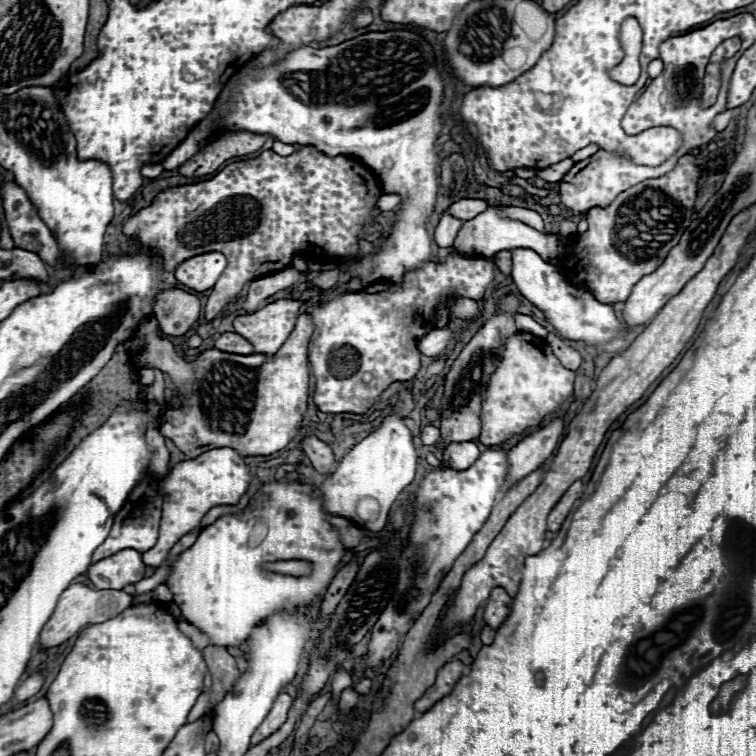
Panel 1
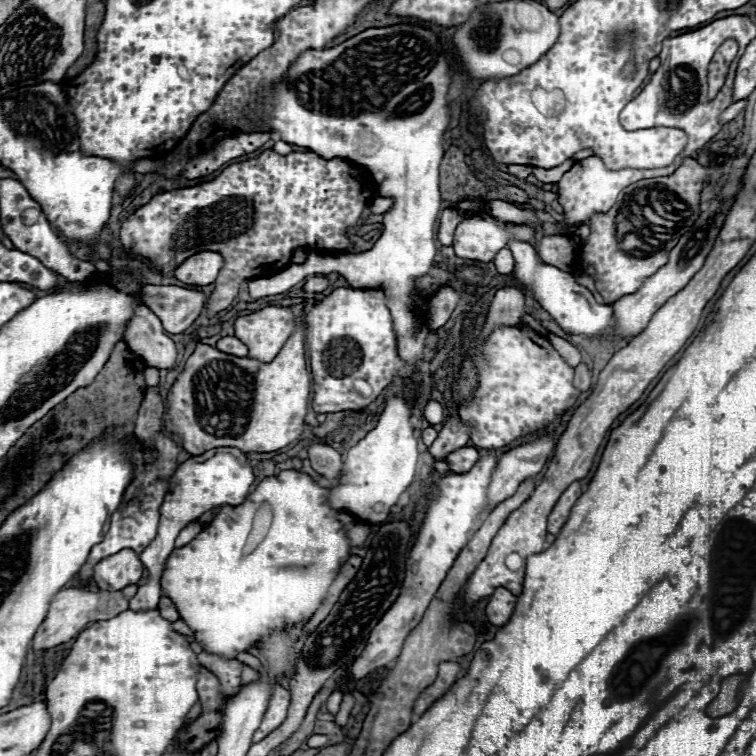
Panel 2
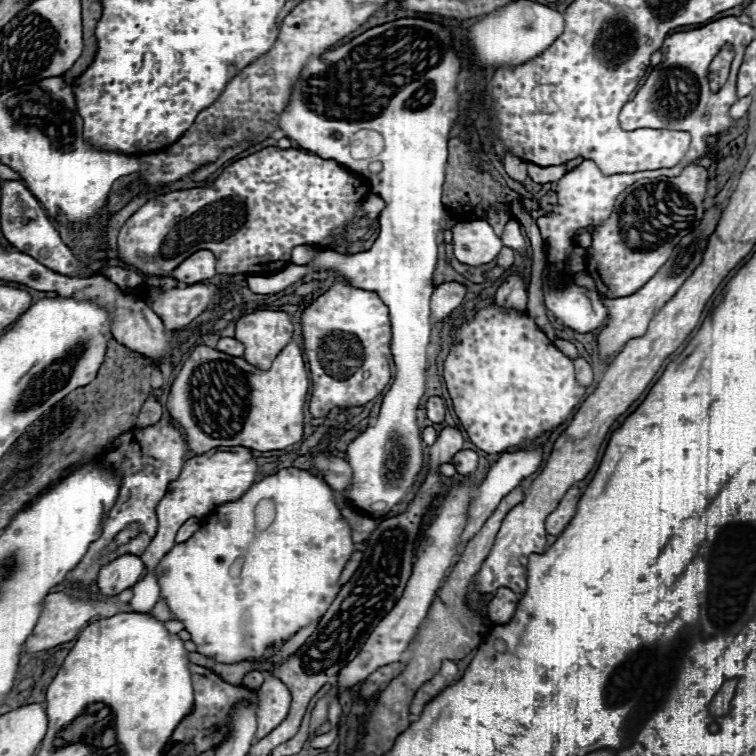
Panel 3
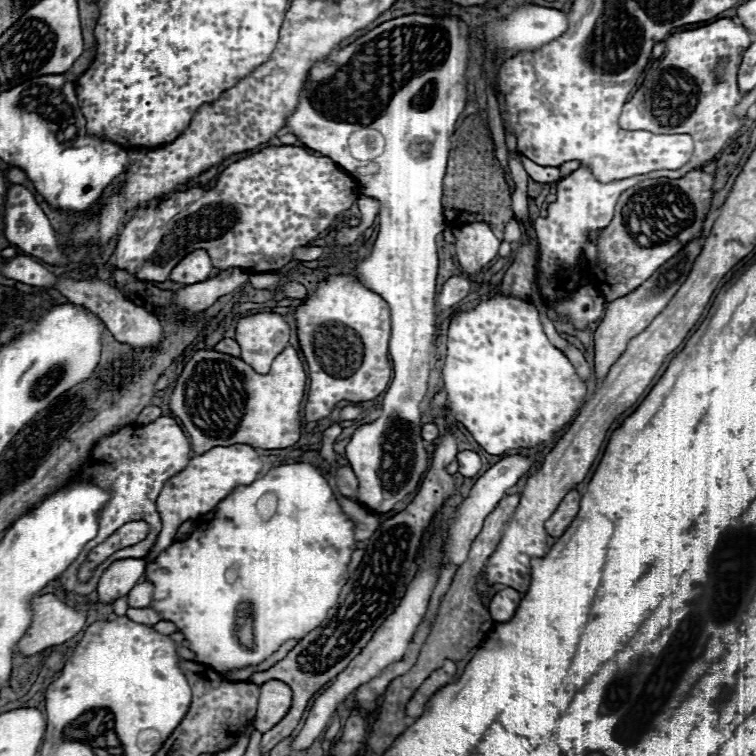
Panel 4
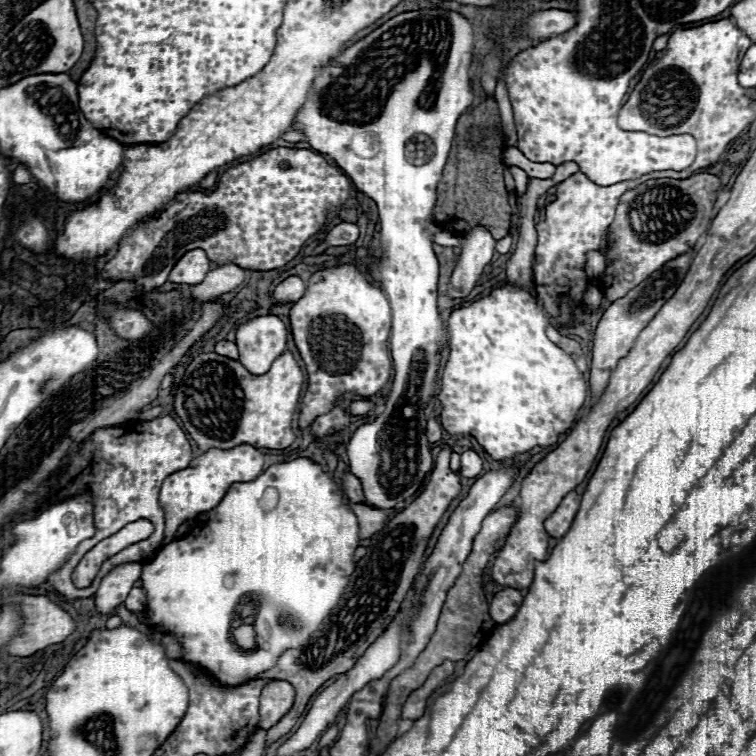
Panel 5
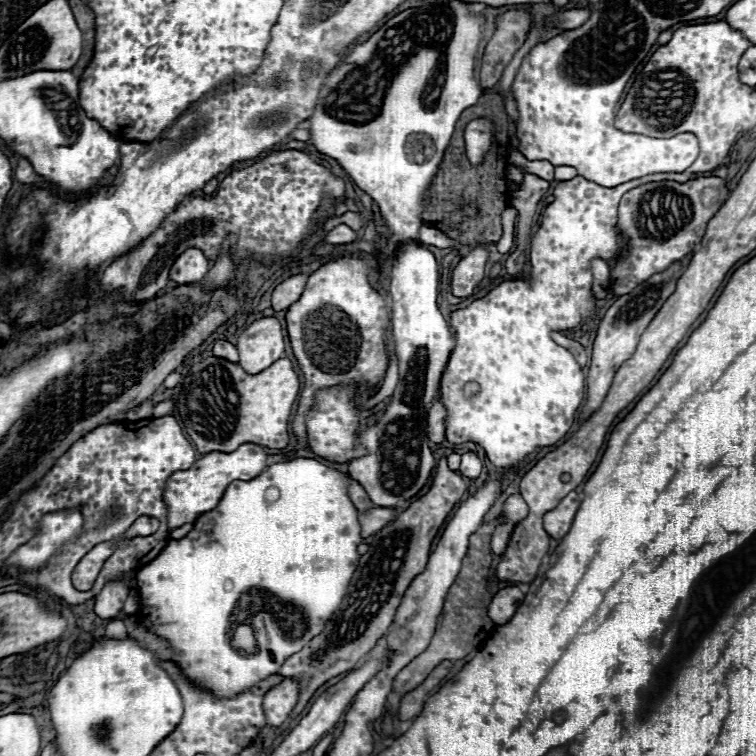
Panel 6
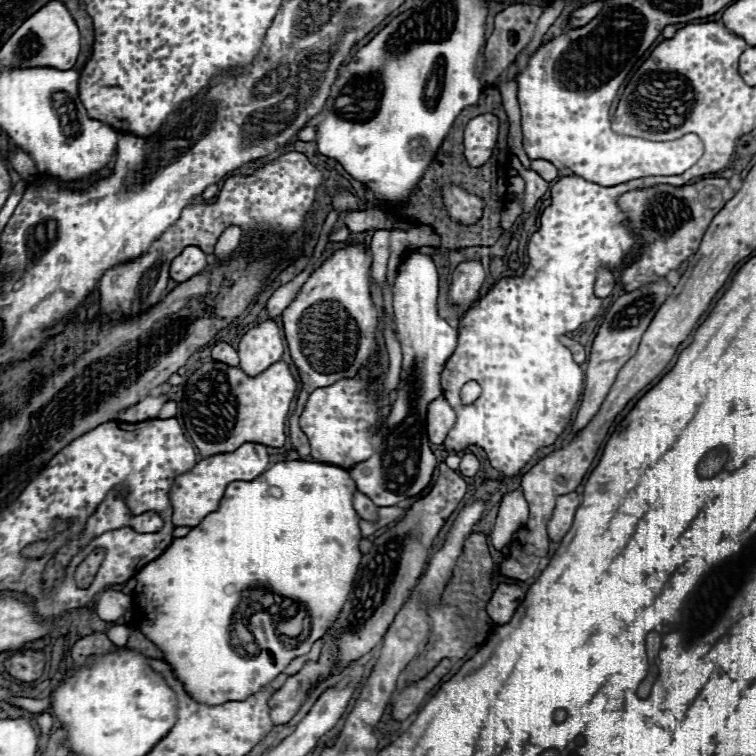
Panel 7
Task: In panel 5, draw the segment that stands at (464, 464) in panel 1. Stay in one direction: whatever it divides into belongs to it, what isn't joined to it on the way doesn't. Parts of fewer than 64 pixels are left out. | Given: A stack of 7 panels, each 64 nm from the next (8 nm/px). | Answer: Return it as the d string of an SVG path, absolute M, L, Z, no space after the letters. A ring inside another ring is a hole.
M472 450L462 452L460 462L462 462L460 474L466 476L466 478L476 478L476 476L480 474L480 470L482 470L482 460L480 460L480 456L478 456L476 452L472 452Z

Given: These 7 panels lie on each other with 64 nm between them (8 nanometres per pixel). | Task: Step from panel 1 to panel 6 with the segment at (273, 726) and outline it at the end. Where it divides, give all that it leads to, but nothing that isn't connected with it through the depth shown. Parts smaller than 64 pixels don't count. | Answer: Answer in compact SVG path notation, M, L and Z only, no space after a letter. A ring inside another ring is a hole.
M282 680L276 688L270 688L264 696L264 714L268 726L280 726L292 712L298 700L298 682Z

